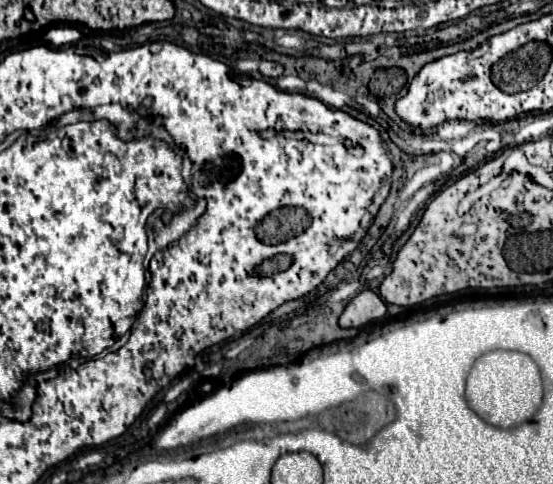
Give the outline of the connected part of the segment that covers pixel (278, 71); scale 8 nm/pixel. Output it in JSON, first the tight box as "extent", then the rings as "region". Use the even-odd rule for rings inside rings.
{"extent":[259,60,283,78],"region":[[[261,60],[261,66],[259,66],[259,72],[267,78],[277,78],[283,74],[283,66],[279,62],[271,62],[271,60]]]}

